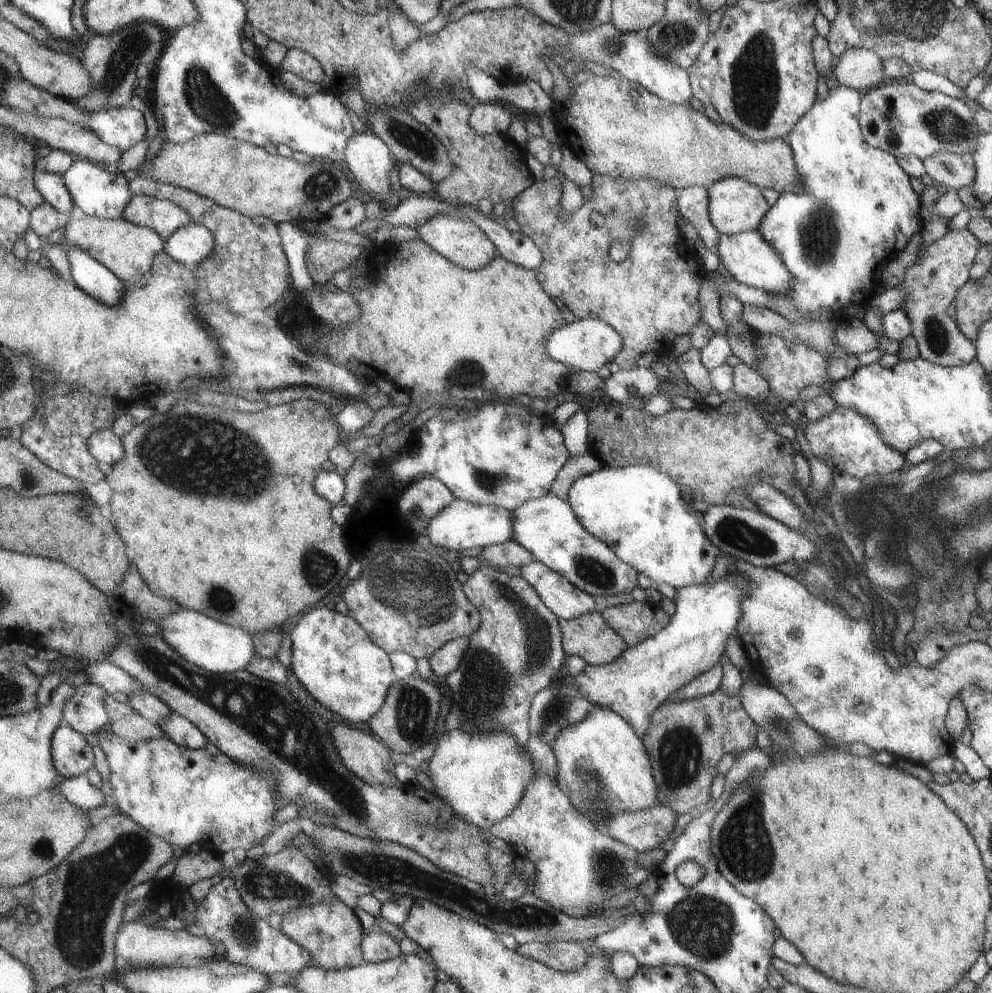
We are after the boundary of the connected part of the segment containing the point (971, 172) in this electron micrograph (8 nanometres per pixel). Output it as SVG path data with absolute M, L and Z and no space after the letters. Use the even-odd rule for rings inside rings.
M937 152L931 158L923 160L923 170L931 182L941 190L967 188L975 178L975 164L971 154L947 154Z

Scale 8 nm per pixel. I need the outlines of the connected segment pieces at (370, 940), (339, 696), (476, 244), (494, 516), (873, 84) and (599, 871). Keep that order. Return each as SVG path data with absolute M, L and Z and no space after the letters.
M377 928L367 932L367 936L363 940L365 964L383 964L383 962L395 960L399 956L403 956L399 940L391 938L389 934L385 934L385 932L377 930Z
M317 608L303 616L289 636L293 642L293 676L307 686L321 706L351 724L369 724L387 706L387 696L395 684L395 664L383 648L371 642L357 620L329 608Z
M463 210L437 214L431 220L417 226L415 230L417 230L419 240L423 240L435 252L439 252L443 258L459 264L461 268L479 270L479 268L487 266L495 258L495 254L499 254L499 248L495 248L495 244L491 242L487 232L479 226L479 222L475 222L475 218L471 218L471 214L465 214Z
M457 500L451 508L443 510L443 514L431 524L429 540L435 546L443 546L447 550L459 552L461 556L463 550L471 550L471 548L487 550L487 546L511 542L515 540L515 530L517 530L515 512L507 508L497 508L497 506L473 506L469 502Z
M851 48L839 56L837 66L831 72L837 86L865 94L883 84L881 60L863 48Z
M531 732L527 748L535 756L535 762L543 768L543 778L527 790L527 798L515 814L507 816L503 822L489 826L493 838L505 840L513 852L519 852L529 862L537 866L537 886L533 894L543 902L555 906L567 916L579 918L587 914L587 908L601 904L607 898L625 894L625 880L637 868L637 850L609 838L589 822L587 816L577 812L571 804L569 794L559 786L559 762L555 756L553 742L543 734Z

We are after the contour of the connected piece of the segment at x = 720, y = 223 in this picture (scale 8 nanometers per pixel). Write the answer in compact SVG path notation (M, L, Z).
M725 178L723 182L715 182L715 186L709 188L709 222L721 236L735 236L759 230L763 218L771 212L761 192L763 192L761 188L745 184L739 178Z

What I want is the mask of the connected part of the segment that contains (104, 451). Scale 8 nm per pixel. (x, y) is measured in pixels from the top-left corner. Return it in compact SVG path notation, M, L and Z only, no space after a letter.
M95 430L95 434L87 440L87 446L91 456L97 462L103 462L103 466L113 466L115 462L121 462L123 456L127 456L123 440L113 430Z

